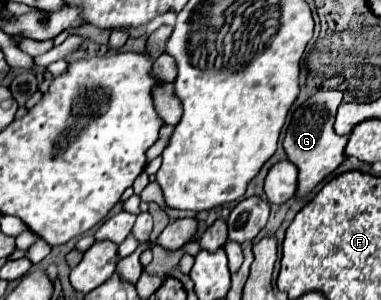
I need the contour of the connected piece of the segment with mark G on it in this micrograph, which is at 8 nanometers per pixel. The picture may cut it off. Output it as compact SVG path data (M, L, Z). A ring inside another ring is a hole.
M322 90L310 96L292 116L292 122L284 138L284 150L288 160L298 168L298 190L294 194L294 200L306 198L316 188L316 184L322 182L328 174L332 174L344 160L344 146L348 138L338 136L332 128L340 104L342 104L340 90Z

